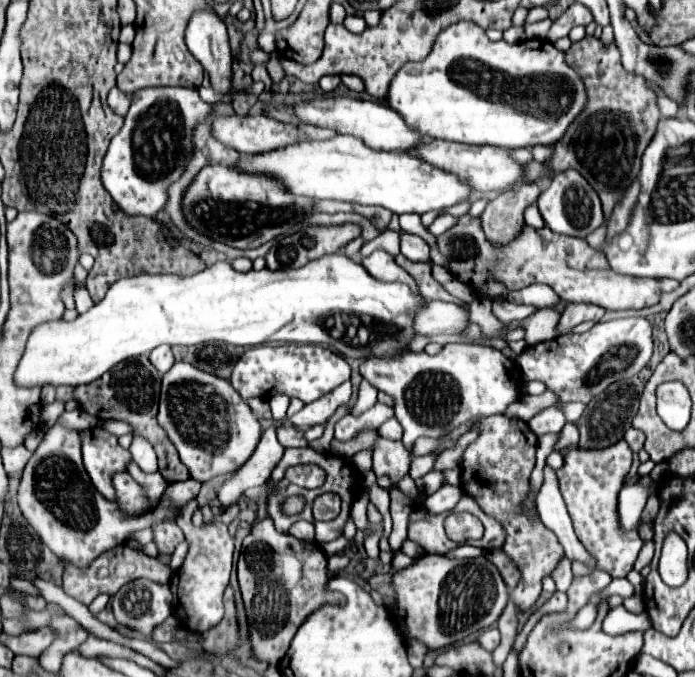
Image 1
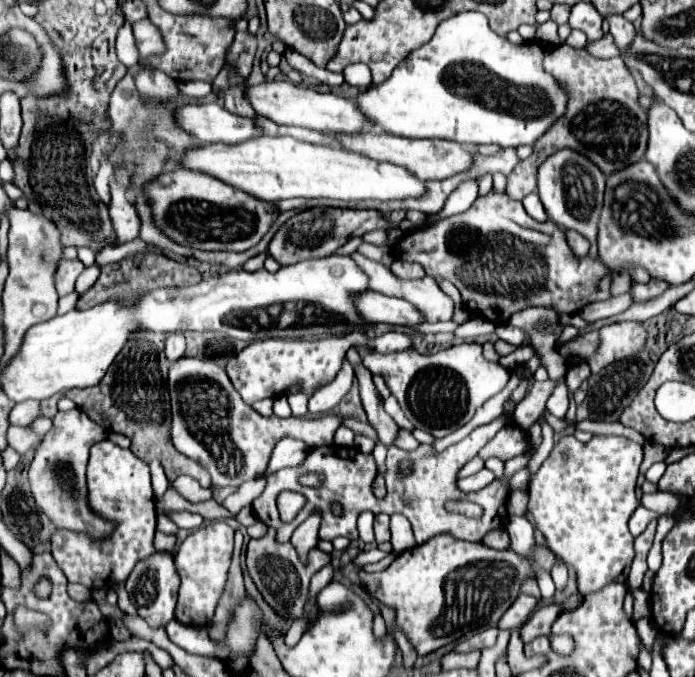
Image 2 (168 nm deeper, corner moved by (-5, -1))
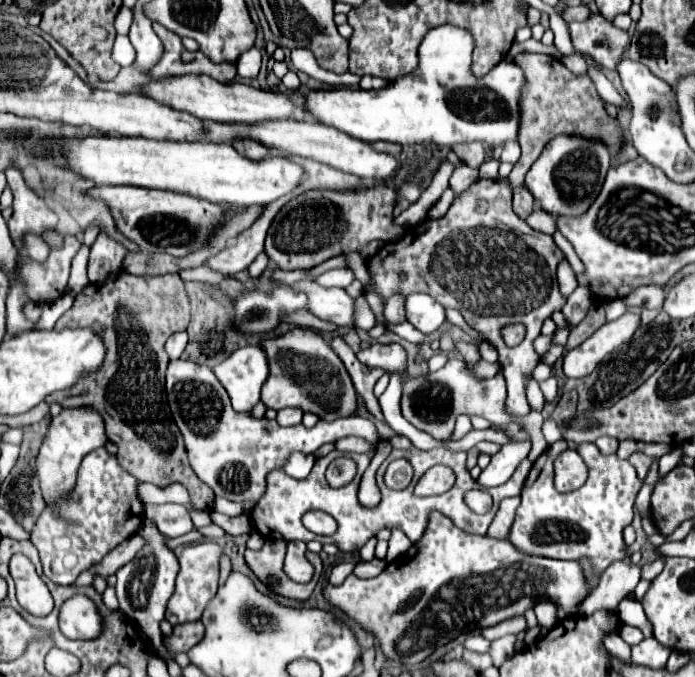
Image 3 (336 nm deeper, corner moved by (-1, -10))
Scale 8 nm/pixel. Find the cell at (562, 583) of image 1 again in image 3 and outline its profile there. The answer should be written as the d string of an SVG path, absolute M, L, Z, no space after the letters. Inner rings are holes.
M603 436L597 440L597 448L601 454L615 454L617 446L619 446L619 442L615 438L609 438L609 436Z

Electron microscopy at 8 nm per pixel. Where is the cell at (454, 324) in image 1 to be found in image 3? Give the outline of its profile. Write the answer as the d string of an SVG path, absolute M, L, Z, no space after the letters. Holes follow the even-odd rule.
M301 280L291 284L297 292L307 294L307 310L337 326L353 326L353 300L343 288L323 288L313 280Z

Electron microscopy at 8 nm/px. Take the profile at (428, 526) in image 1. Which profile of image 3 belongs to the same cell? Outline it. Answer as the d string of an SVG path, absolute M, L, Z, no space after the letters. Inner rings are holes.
M413 448L411 452L393 450L393 452L389 454L389 458L381 464L381 468L377 470L377 484L379 484L379 490L381 490L381 496L383 496L383 498L381 498L381 504L379 504L377 508L363 508L363 506L359 504L359 500L357 500L357 488L359 488L359 482L361 482L361 476L363 476L365 468L369 466L371 458L375 456L375 450L365 452L365 454L351 454L351 452L347 452L349 458L357 460L357 476L355 476L355 480L353 480L351 484L347 484L347 486L343 486L343 488L331 488L331 486L327 484L327 480L325 480L325 468L327 468L329 462L335 460L337 456L345 456L345 454L333 450L333 452L327 454L325 458L319 458L319 460L315 462L311 474L309 474L307 478L303 478L303 480L291 478L291 476L287 476L287 474L281 472L281 470L273 470L273 472L267 476L267 492L265 492L265 496L257 502L257 506L251 510L251 518L253 518L253 520L255 520L255 518L265 520L265 524L269 526L269 530L271 530L271 532L277 532L277 534L279 534L283 540L287 540L287 542L291 542L291 540L301 540L301 542L319 540L321 544L325 544L325 542L337 544L337 548L339 548L341 552L359 550L359 548L361 548L369 538L373 538L381 528L399 528L399 530L403 530L405 536L415 544L415 542L419 542L419 538L421 538L423 532L425 532L427 518L429 518L429 512L431 512L431 510L443 512L443 514L449 516L457 526L471 524L471 528L473 528L475 534L487 534L487 528L489 528L491 520L495 518L495 512L497 512L497 508L499 508L499 502L501 502L503 498L507 498L507 496L521 494L523 482L525 482L529 470L531 470L531 460L527 458L527 460L523 460L523 462L519 464L519 468L515 470L515 474L507 480L507 484L501 484L501 486L495 486L495 488L487 488L487 492L493 496L493 508L491 508L487 514L481 516L481 514L471 512L471 510L465 506L465 502L463 502L465 490L481 488L481 484L477 484L477 480L473 480L471 474L465 470L467 452L449 452L449 450L443 450L443 448L435 448L435 450L427 450L427 452L425 452L425 450L419 450L419 448ZM397 458L407 458L407 460L411 462L411 466L413 466L413 480L411 480L411 484L409 484L405 490L393 490L393 488L389 488L389 486L385 484L385 480L383 480L387 466L389 466L393 460L397 460ZM435 464L445 464L445 466L449 466L449 468L455 472L457 480L455 480L453 488L451 488L449 492L445 492L445 494L439 494L439 496L415 498L415 496L413 496L413 486L415 486L415 482L421 478L423 472L427 472L427 470L429 470L431 466L435 466ZM309 510L323 510L323 512L331 514L331 516L337 520L337 524L339 524L335 536L317 536L317 534L309 532L309 530L301 524L303 514L309 512Z

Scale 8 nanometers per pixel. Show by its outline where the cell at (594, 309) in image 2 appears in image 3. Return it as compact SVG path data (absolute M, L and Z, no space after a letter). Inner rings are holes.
M649 284L635 288L627 298L627 306L645 306L645 308L661 308L665 302L665 286Z

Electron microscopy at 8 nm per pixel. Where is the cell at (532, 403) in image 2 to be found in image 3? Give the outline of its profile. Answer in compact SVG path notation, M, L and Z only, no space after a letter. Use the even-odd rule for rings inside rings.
M633 312L623 314L621 318L603 324L591 338L587 338L581 346L565 354L563 372L569 378L583 378L595 370L595 366L613 352L617 346L631 340L635 330L639 328L641 318Z

